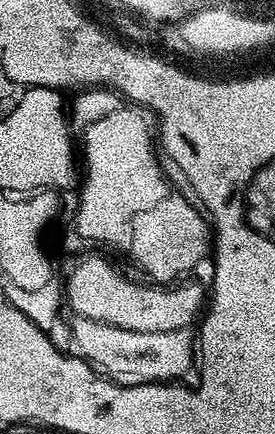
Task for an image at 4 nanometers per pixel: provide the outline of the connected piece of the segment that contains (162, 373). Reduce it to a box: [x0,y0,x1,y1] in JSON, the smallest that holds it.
[70,314,202,389]

